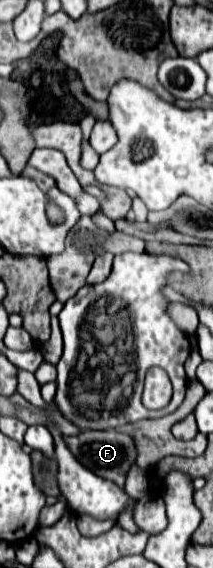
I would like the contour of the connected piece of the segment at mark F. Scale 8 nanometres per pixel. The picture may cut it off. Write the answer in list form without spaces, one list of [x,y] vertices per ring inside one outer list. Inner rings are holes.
[[[85,431],[73,437],[65,437],[69,449],[73,451],[73,455],[95,475],[113,481],[115,485],[119,485],[121,489],[125,487],[125,479],[129,469],[137,463],[137,447],[135,441],[119,431]]]

